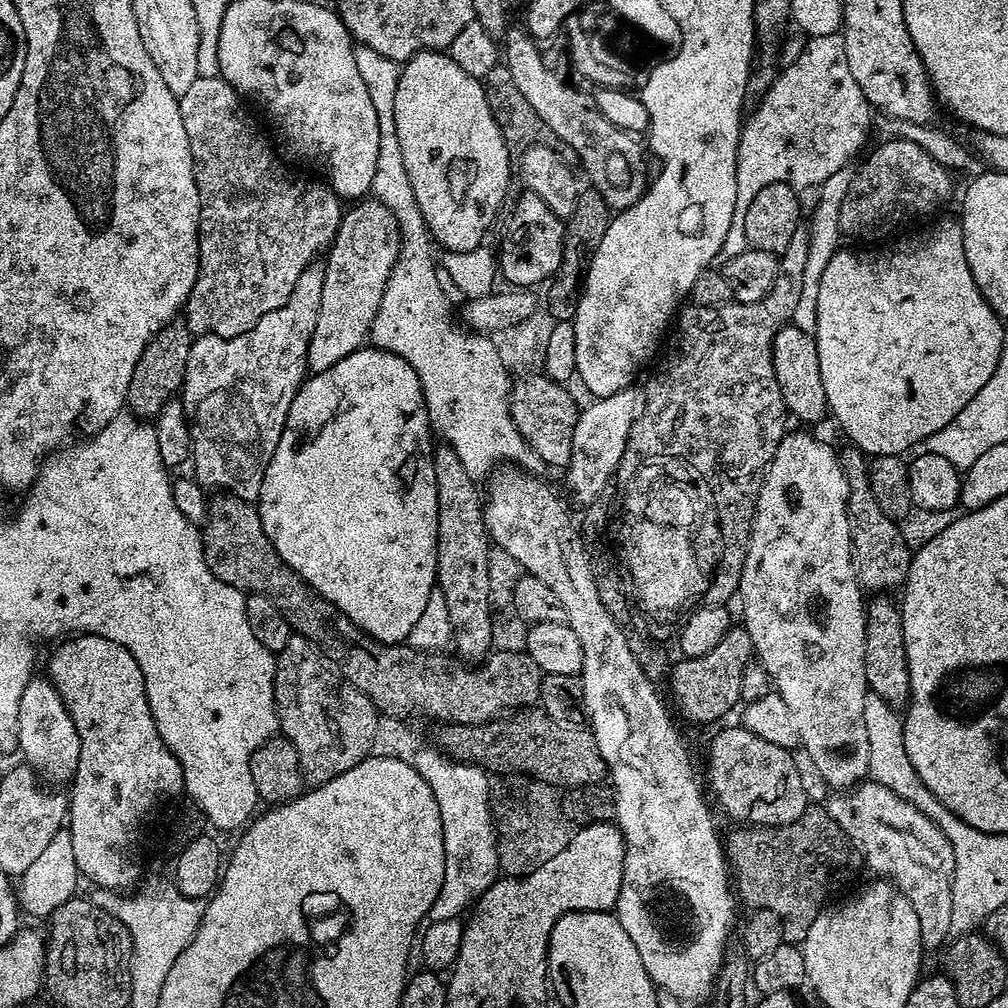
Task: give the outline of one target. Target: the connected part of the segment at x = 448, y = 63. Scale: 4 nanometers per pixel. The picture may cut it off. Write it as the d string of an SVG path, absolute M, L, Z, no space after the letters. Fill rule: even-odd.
M443 51L419 52L403 65L394 98L394 118L398 142L402 146L402 162L406 162L416 205L422 210L431 239L448 252L481 247L508 192L508 175L514 172L514 160L508 157L510 146L504 141L502 130L490 110L483 83L466 74L466 70Z

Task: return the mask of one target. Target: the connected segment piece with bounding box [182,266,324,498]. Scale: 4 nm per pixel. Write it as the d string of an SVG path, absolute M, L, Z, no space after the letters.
M309 266L298 278L283 306L270 310L252 327L236 336L225 338L215 334L200 334L192 341L182 383L182 401L191 420L191 448L204 448L204 452L220 456L220 460L224 460L224 464L236 472L232 480L237 485L241 484L249 492L249 497L260 495L264 471L278 446L280 435L284 433L284 423L292 399L296 397L296 389L305 379L308 343L318 318L323 285L324 272L316 269L316 266Z

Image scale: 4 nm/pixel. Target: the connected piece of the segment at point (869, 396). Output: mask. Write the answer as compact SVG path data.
M959 230L953 232L953 236L948 232L938 233L925 248L912 253L884 252L881 256L867 256L864 252L837 250L822 273L822 282L818 282L818 318L814 339L818 346L818 362L822 382L826 386L828 406L831 415L836 415L837 422L852 439L849 441L869 457L900 456L915 444L923 445L935 432L942 430L942 426L949 424L966 406L966 402L970 402L970 398L974 398L974 394L986 386L986 382L990 382L990 374L994 374L1000 361L1002 342L1006 339L1006 332L1000 325L1003 324L1001 317L986 302L974 282L964 253L964 233Z

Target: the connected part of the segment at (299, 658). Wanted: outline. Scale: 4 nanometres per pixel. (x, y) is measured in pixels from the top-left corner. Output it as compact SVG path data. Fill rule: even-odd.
M295 634L286 642L286 646L282 647L280 652L275 653L276 669L274 670L274 702L276 703L276 718L278 721L279 731L294 746L294 750L298 754L298 762L300 763L299 773L303 783L308 786L323 786L331 782L334 778L341 776L346 770L350 770L354 766L358 766L358 762L362 762L371 753L372 739L374 738L376 726L378 723L378 709L373 704L371 698L367 696L363 690L355 688L354 685L345 682L341 676L337 676L335 671L322 659L319 652L313 648L310 641Z

